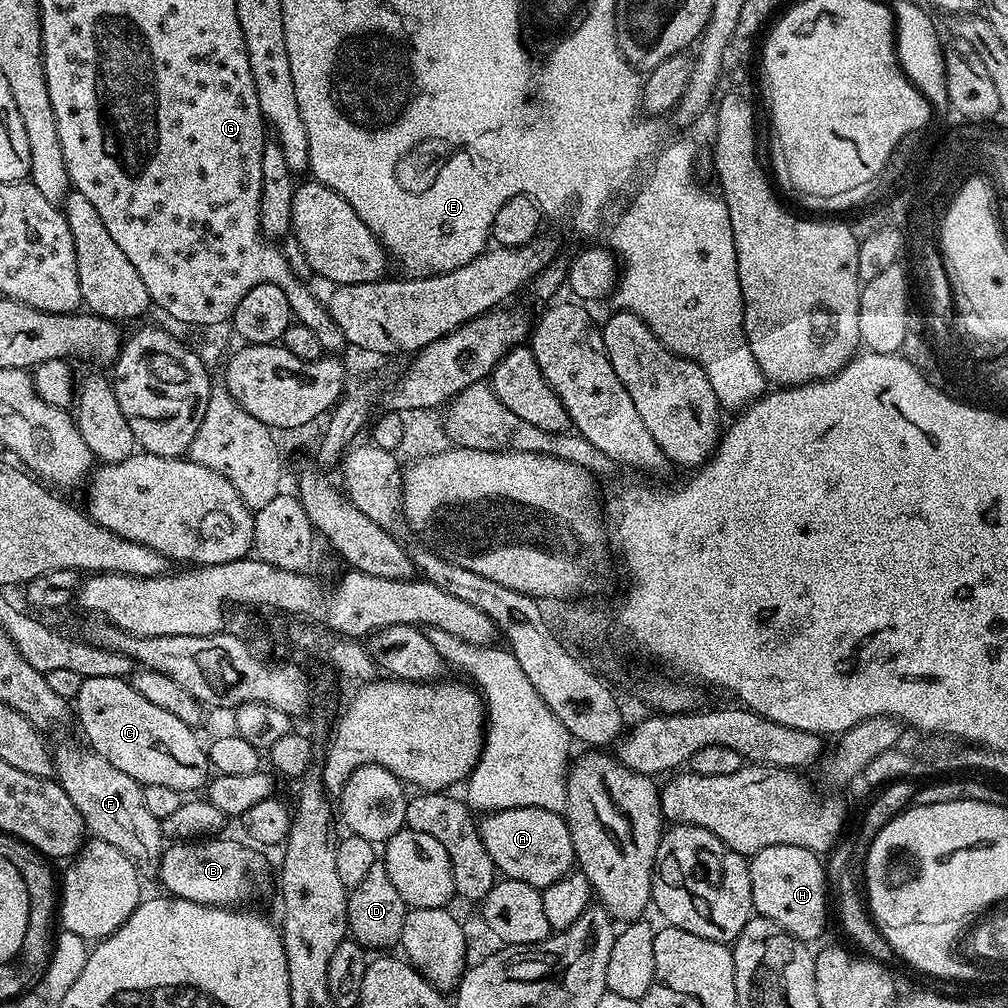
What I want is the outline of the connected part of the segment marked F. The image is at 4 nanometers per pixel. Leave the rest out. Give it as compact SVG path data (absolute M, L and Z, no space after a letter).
M60 744L52 752L54 779L69 795L84 819L85 829L102 842L112 843L133 863L141 877L155 877L166 847L161 820L144 805L144 789L130 774L110 766L106 758L87 746Z

